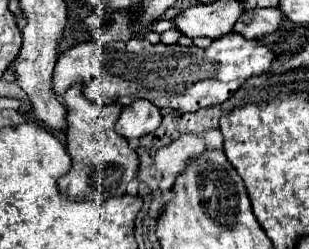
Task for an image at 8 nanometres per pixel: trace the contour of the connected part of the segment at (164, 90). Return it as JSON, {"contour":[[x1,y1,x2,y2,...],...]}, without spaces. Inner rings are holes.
{"contour":[[230,32,228,36,222,36,210,44,210,48,202,50,196,46,166,46,166,44,150,44,146,38,130,38,128,42,112,42,112,44,94,44,80,42,68,50,64,50,58,56,54,78,52,78,52,90,58,98,74,86,80,84,84,94,98,106,110,104,114,98,144,98,156,104,158,108,174,108,180,112,196,112,200,108,216,106,226,102,252,74,262,74,268,70,274,54,262,46,258,40,244,40,244,36,236,36,236,32]]}

